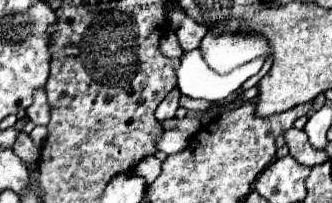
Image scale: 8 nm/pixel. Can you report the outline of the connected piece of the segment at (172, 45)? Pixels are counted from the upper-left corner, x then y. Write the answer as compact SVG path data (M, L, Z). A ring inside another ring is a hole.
M172 31L162 37L160 53L164 53L166 57L182 57L184 51L182 51L182 47L180 47L180 43L178 43L178 39L176 39L176 35Z

